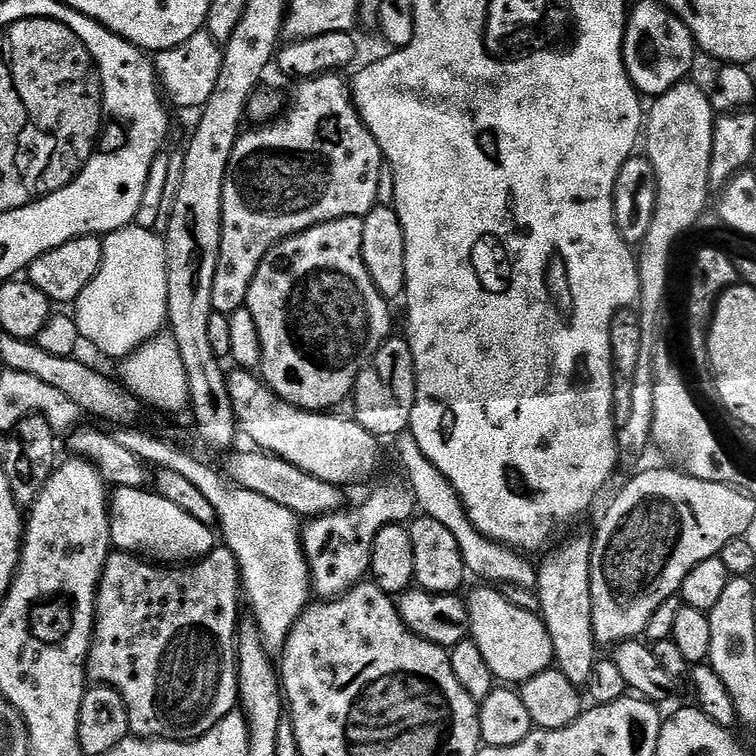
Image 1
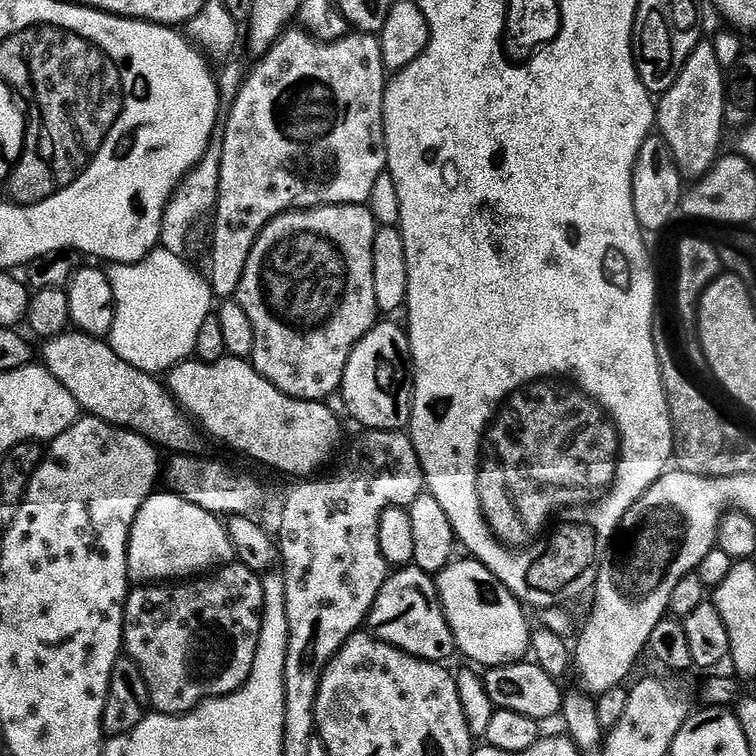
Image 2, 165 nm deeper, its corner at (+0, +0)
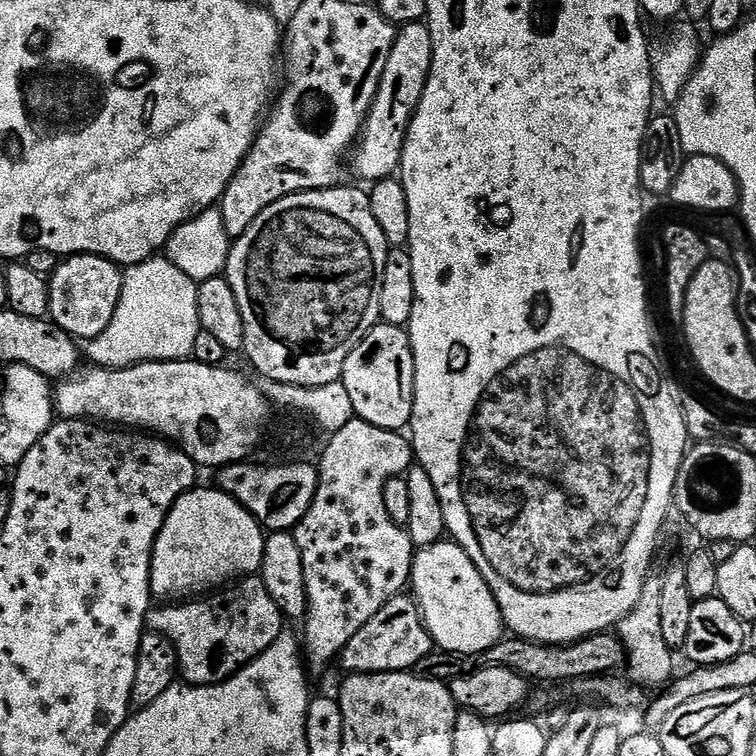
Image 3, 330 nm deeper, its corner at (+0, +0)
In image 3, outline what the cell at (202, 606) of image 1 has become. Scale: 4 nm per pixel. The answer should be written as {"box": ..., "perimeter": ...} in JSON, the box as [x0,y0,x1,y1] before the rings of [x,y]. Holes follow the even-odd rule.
{"box":[147,578,286,686],"perimeter":[[[244,578],[239,581],[238,586],[229,587],[224,591],[209,595],[207,598],[196,598],[191,602],[156,606],[148,613],[147,627],[153,632],[162,634],[176,647],[179,675],[184,675],[181,677],[193,686],[221,684],[222,681],[236,675],[249,660],[257,660],[274,642],[274,638],[278,638],[281,630],[286,627],[285,617],[282,615],[280,607],[274,602],[274,598],[270,598],[263,579]]]}

